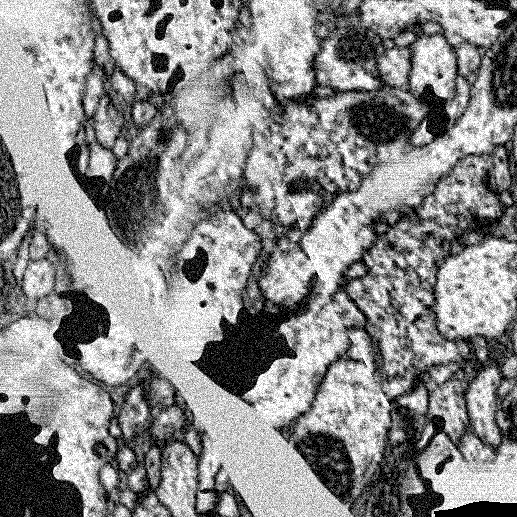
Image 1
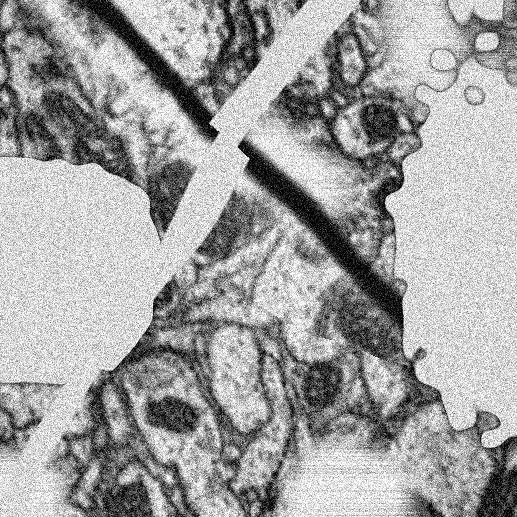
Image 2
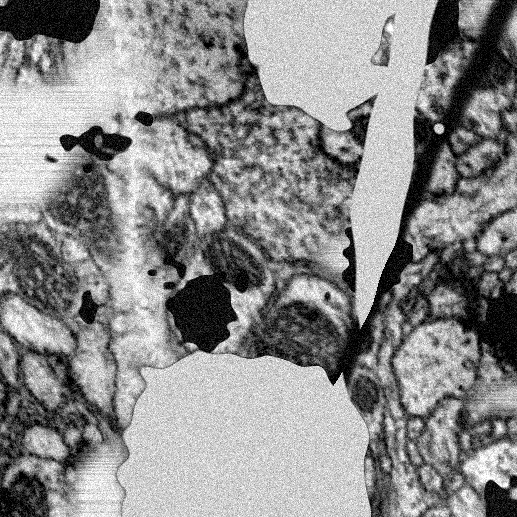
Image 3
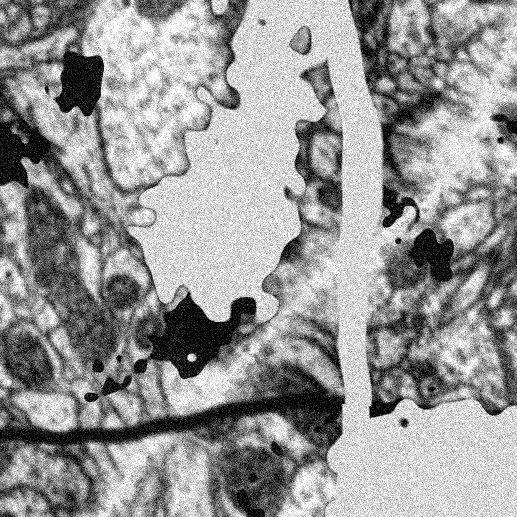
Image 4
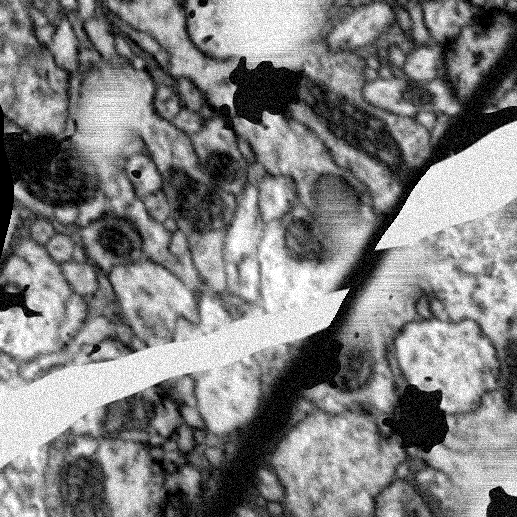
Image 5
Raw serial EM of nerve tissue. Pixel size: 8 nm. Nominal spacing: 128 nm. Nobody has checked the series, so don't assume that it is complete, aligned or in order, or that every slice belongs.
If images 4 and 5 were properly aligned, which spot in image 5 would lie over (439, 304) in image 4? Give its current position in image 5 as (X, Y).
(465, 239)

